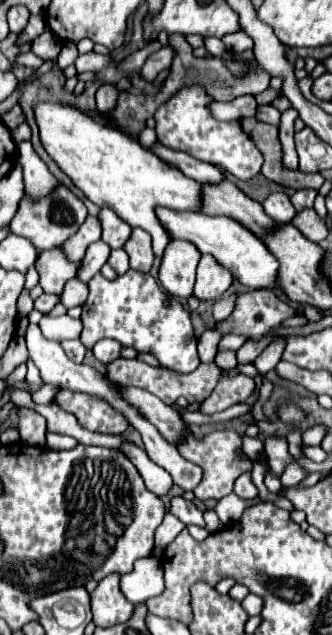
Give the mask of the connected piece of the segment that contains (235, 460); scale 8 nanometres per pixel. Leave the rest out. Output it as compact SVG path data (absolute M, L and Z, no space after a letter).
M216 430L216 432L210 432L208 436L204 436L202 440L194 438L194 434L188 432L188 436L180 438L176 448L186 460L198 464L204 470L204 478L202 478L200 486L194 490L194 496L202 502L220 500L220 498L228 496L234 490L236 476L252 470L252 460L246 456L240 456L242 434L238 434L236 430Z

